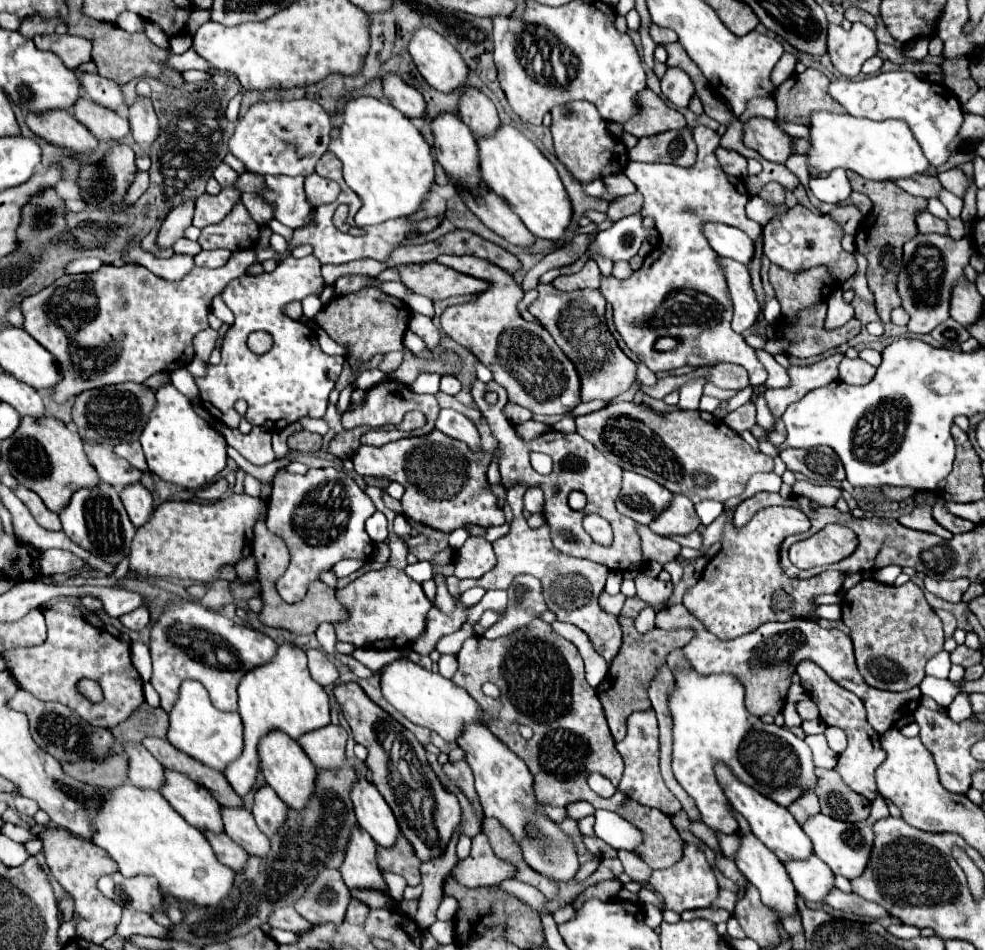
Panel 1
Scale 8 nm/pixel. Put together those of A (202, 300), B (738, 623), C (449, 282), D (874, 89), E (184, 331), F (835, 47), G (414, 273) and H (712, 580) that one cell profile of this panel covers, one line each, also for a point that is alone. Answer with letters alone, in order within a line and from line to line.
A E
B H
C G
D
F

